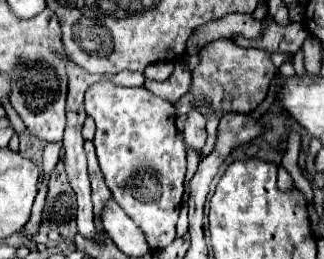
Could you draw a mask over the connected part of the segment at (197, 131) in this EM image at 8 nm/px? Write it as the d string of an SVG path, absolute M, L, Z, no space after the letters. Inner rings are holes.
M190 111L184 125L184 143L196 151L204 147L206 141L206 117L200 111Z

